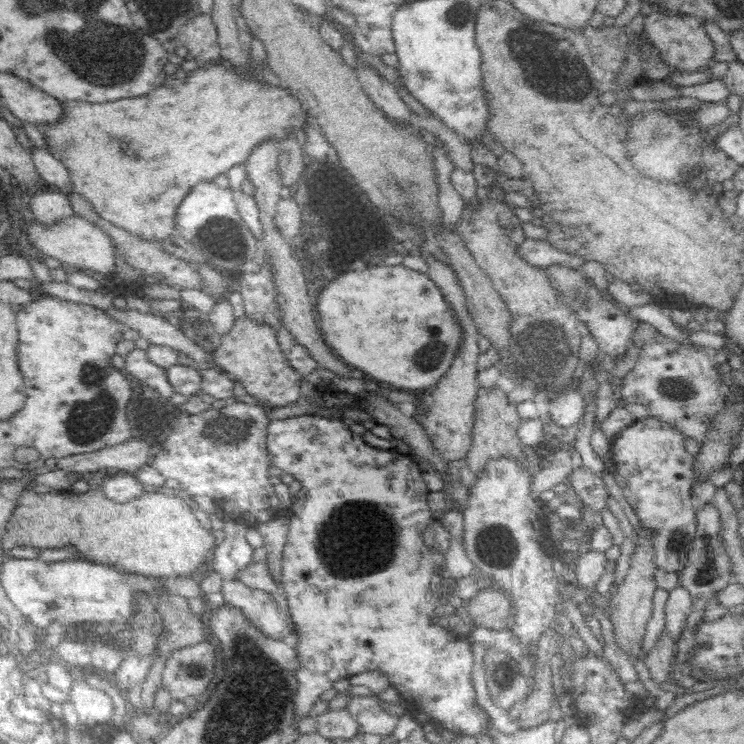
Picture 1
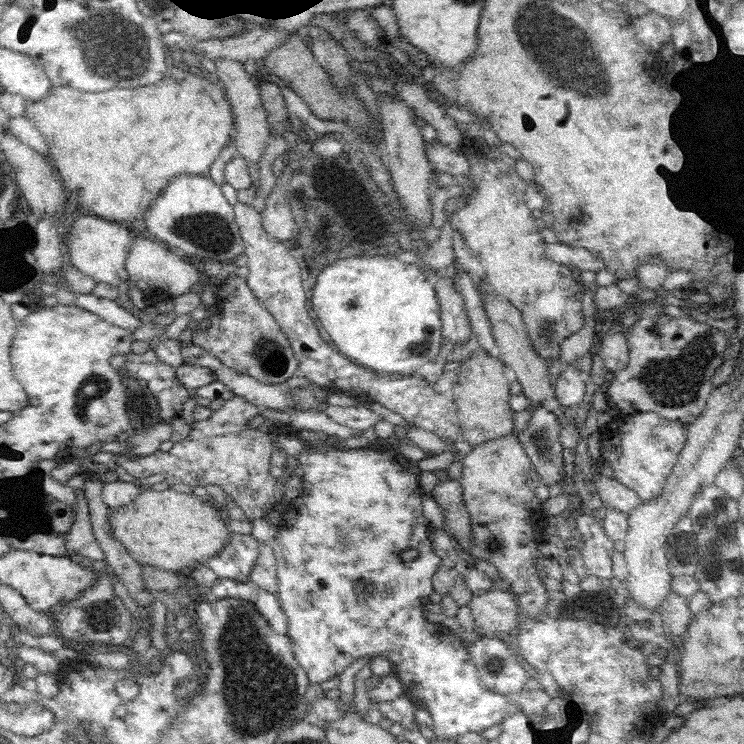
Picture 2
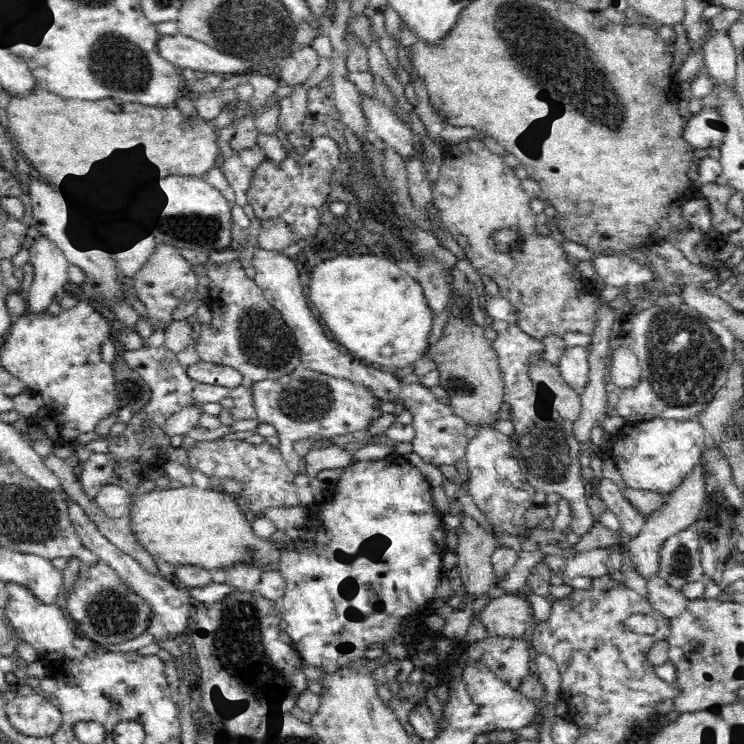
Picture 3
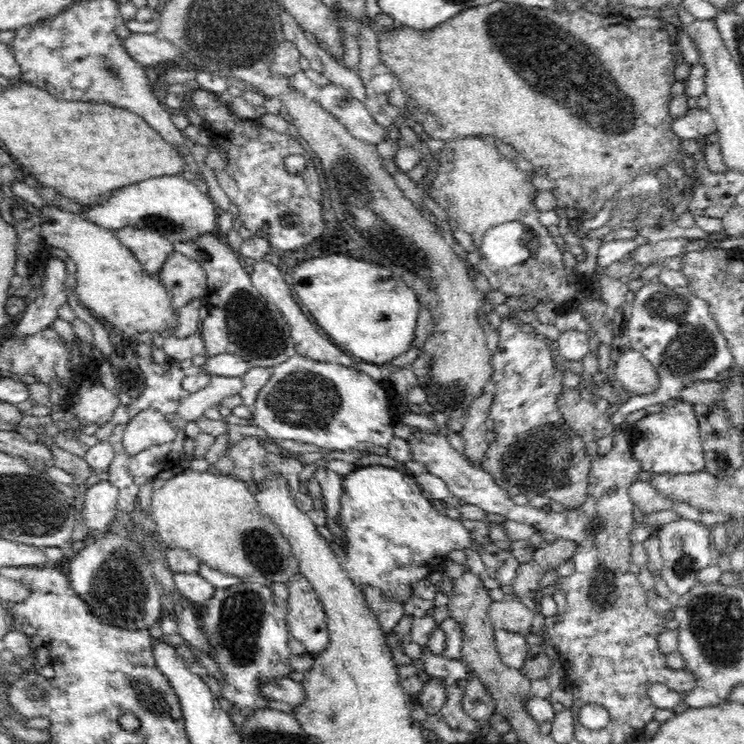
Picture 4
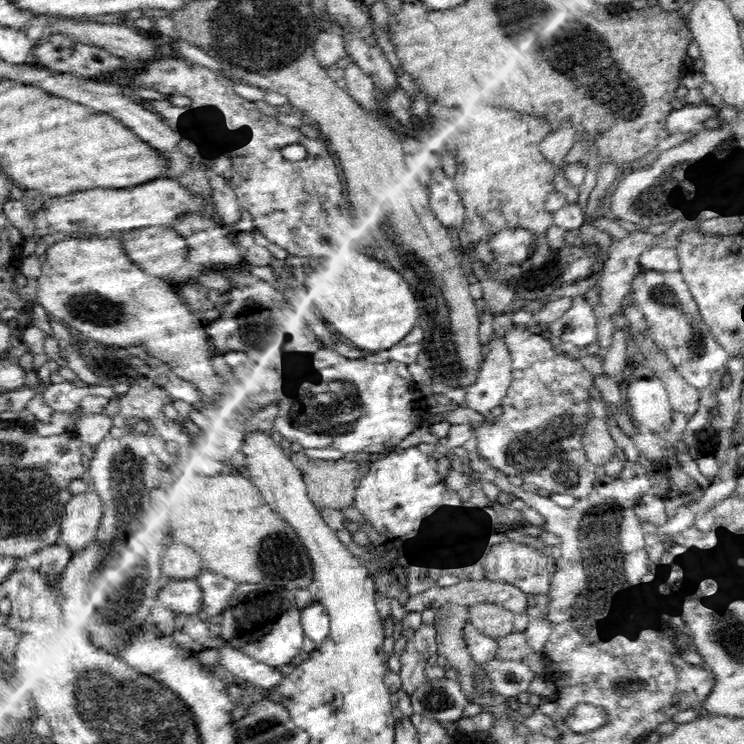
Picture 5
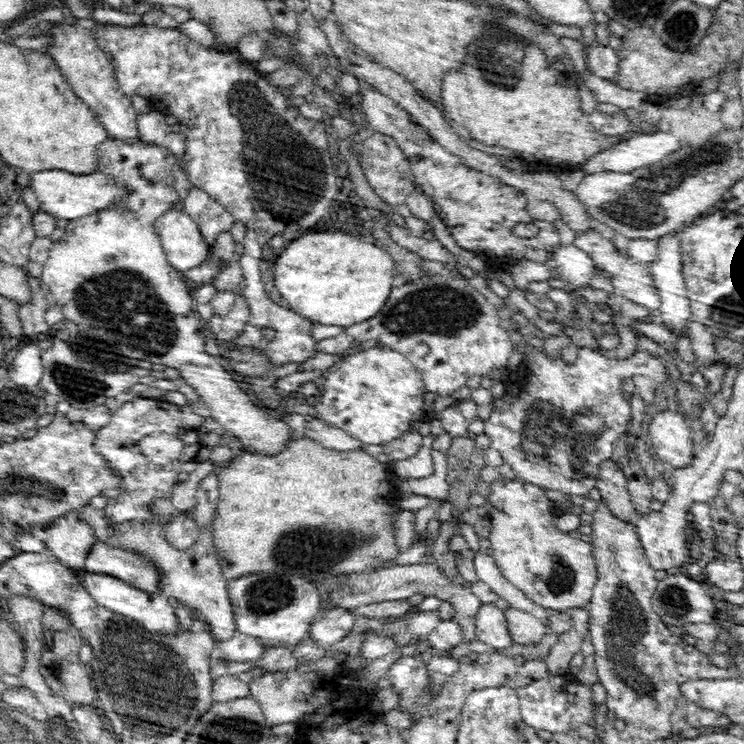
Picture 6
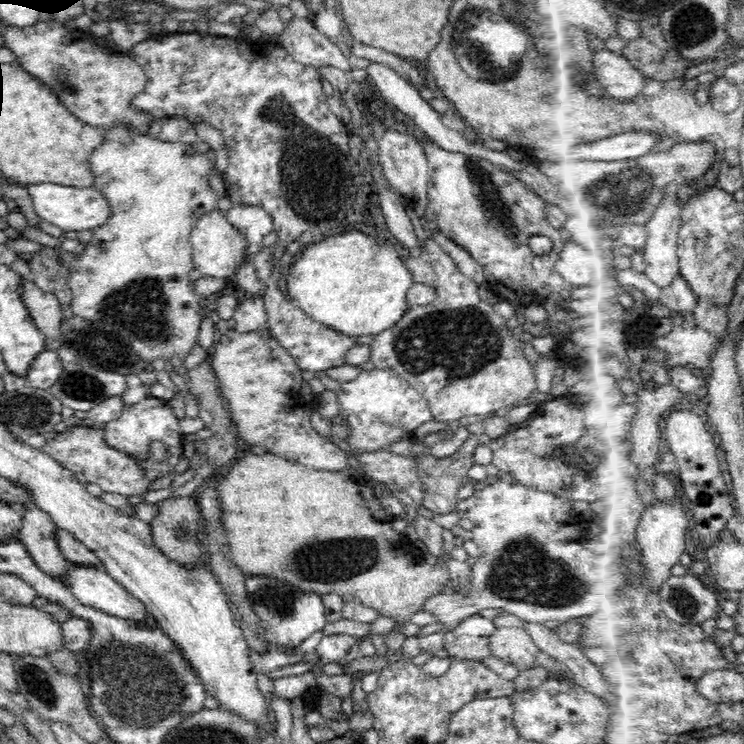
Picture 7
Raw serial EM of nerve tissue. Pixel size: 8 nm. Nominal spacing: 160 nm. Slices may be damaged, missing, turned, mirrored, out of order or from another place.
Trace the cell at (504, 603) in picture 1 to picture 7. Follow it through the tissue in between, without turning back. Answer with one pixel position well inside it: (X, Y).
(513, 645)

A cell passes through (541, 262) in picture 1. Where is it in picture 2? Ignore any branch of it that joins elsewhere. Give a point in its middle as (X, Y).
(576, 258)

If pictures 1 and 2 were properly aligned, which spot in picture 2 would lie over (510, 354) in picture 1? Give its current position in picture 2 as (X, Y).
(508, 351)

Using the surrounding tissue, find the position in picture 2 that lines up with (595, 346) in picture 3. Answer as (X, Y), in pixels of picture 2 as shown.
(591, 344)

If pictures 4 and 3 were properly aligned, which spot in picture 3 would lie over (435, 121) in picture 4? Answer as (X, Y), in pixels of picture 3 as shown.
(440, 109)

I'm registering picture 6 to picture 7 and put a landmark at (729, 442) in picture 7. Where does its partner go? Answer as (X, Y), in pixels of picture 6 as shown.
(726, 457)

